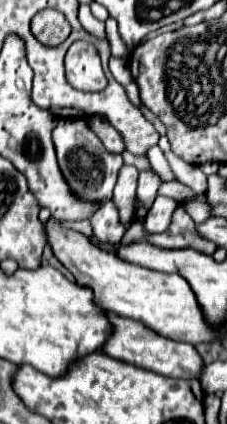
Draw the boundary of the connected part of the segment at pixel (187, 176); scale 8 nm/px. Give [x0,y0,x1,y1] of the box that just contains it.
[160,137,206,193]

